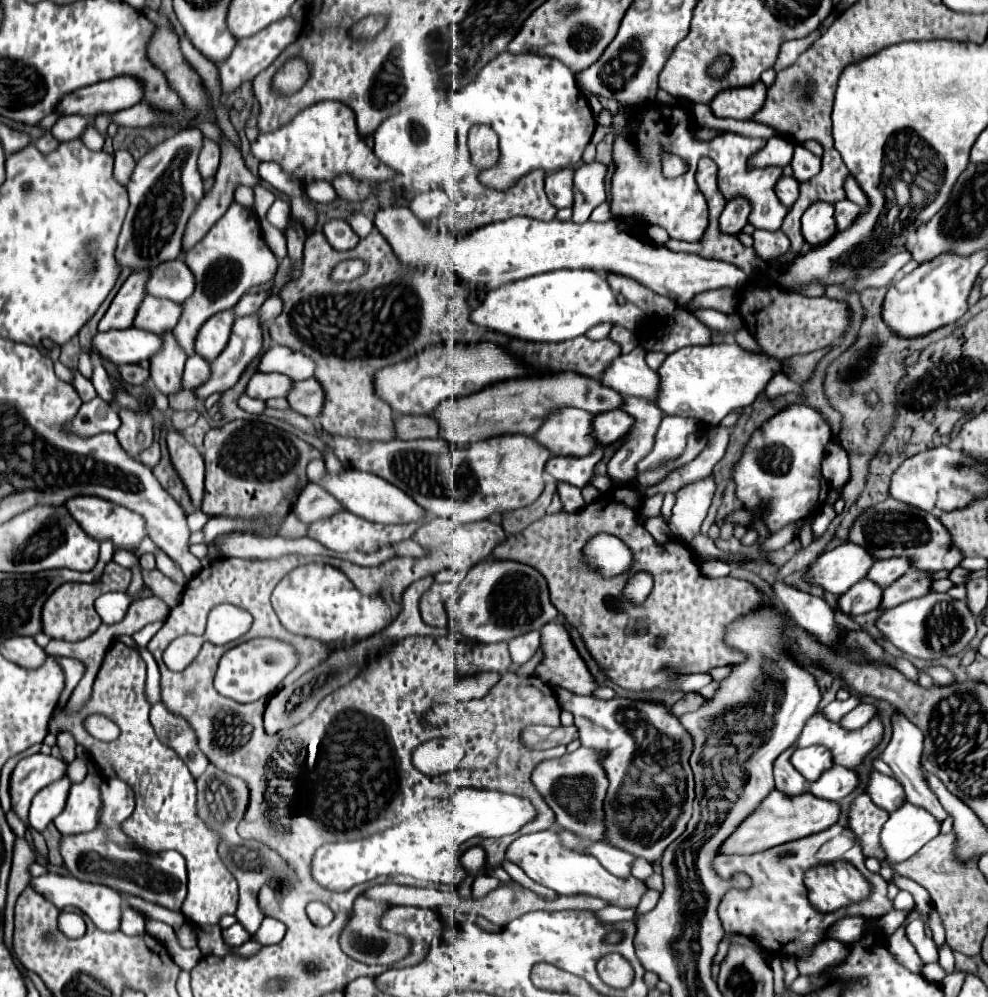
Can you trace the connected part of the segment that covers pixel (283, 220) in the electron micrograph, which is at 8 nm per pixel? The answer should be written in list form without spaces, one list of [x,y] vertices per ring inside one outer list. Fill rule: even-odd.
[[[275,199],[275,203],[269,207],[265,217],[267,217],[267,221],[271,225],[275,225],[281,231],[285,231],[287,225],[289,225],[289,217],[291,217],[289,215],[289,205],[285,201],[281,201],[281,199]]]

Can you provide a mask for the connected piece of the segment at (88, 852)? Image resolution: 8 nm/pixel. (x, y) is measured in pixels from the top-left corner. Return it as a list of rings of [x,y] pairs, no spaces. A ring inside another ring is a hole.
[[[105,779],[101,783],[101,799],[102,811],[99,817],[97,827],[89,833],[81,833],[81,835],[65,835],[61,841],[61,855],[65,861],[65,867],[69,869],[69,873],[81,881],[89,881],[89,883],[101,883],[107,885],[115,891],[119,891],[121,895],[135,895],[141,897],[145,901],[157,903],[165,909],[171,911],[181,911],[181,905],[185,901],[185,889],[187,889],[187,871],[185,871],[185,859],[177,853],[177,851],[163,851],[163,853],[149,853],[139,849],[121,829],[121,823],[125,821],[135,807],[135,797],[133,791],[121,781],[121,779]]]

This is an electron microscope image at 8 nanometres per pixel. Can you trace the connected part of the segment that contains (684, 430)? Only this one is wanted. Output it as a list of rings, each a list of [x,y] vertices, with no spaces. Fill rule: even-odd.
[[[665,415],[659,423],[655,433],[653,449],[637,463],[637,471],[645,471],[659,461],[671,459],[673,455],[683,453],[687,437],[699,431],[699,421],[693,417],[679,417],[679,415]]]

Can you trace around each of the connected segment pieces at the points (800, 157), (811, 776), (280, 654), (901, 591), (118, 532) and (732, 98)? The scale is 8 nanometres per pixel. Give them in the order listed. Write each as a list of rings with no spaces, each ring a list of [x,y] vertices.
[[[795,145],[795,153],[791,159],[791,167],[793,167],[793,177],[803,183],[809,181],[811,177],[815,177],[821,169],[821,159],[817,159],[811,151],[807,151],[801,145]]]
[[[813,745],[807,749],[795,749],[789,761],[809,783],[817,781],[817,777],[821,777],[821,773],[833,765],[831,753],[827,749],[823,751],[821,745]]]
[[[261,637],[261,639],[251,639],[245,641],[233,649],[229,649],[221,661],[219,661],[219,669],[215,675],[215,689],[225,695],[231,697],[239,703],[253,703],[261,697],[269,697],[277,691],[279,683],[295,669],[295,665],[299,663],[299,655],[295,651],[293,645],[289,645],[289,641],[281,641],[281,639],[273,639],[273,637]]]
[[[909,569],[903,577],[899,577],[893,585],[889,585],[883,591],[881,597],[881,605],[879,611],[891,609],[895,605],[901,605],[909,599],[917,599],[923,597],[925,593],[929,593],[929,585],[931,585],[931,573],[915,573],[917,569]]]
[[[73,497],[69,501],[65,501],[65,507],[67,511],[73,515],[73,519],[85,529],[85,533],[89,533],[91,537],[97,537],[99,541],[105,541],[105,539],[111,539],[115,547],[123,547],[123,549],[129,549],[133,553],[137,553],[143,537],[147,535],[145,533],[145,519],[125,507],[119,507],[111,501],[105,501],[101,497]]]
[[[761,81],[745,87],[725,89],[719,91],[711,103],[709,109],[715,117],[733,117],[733,119],[751,119],[757,109],[761,109],[761,103],[765,101],[765,85]]]

